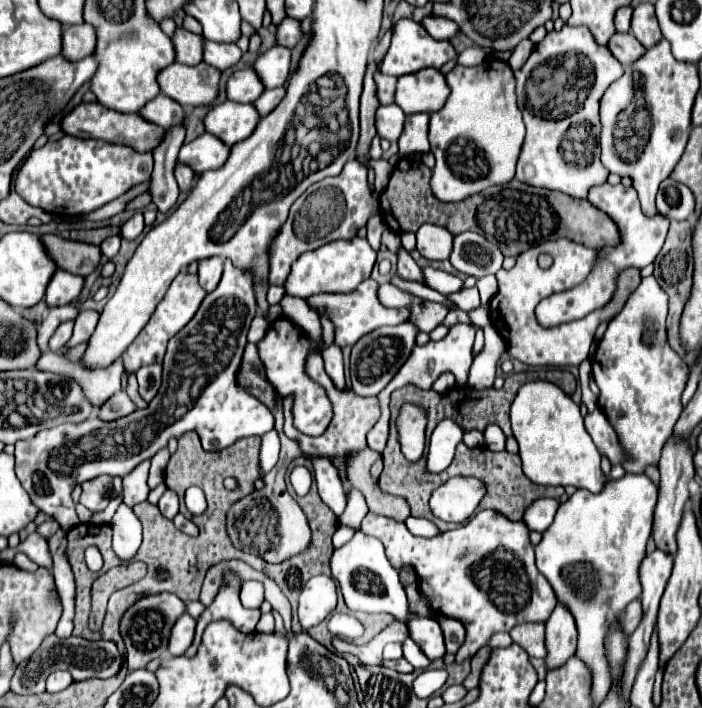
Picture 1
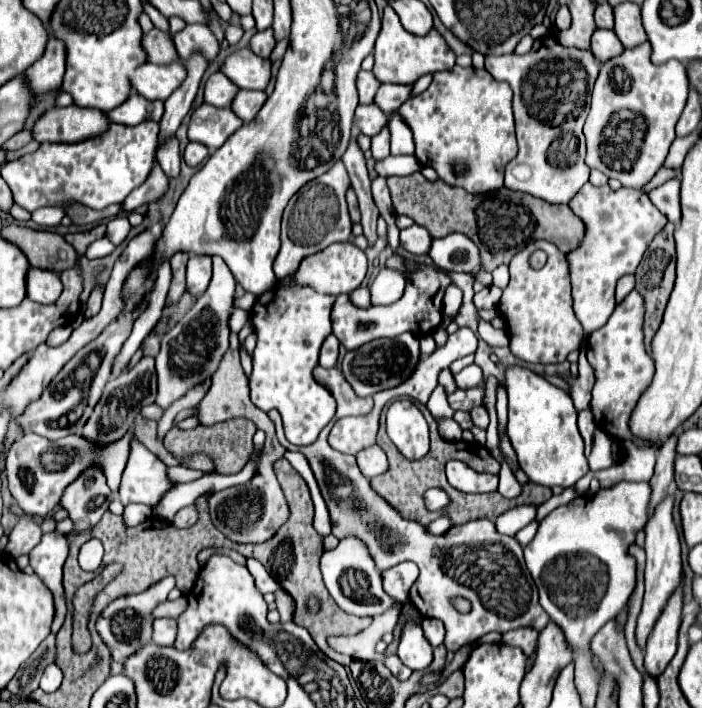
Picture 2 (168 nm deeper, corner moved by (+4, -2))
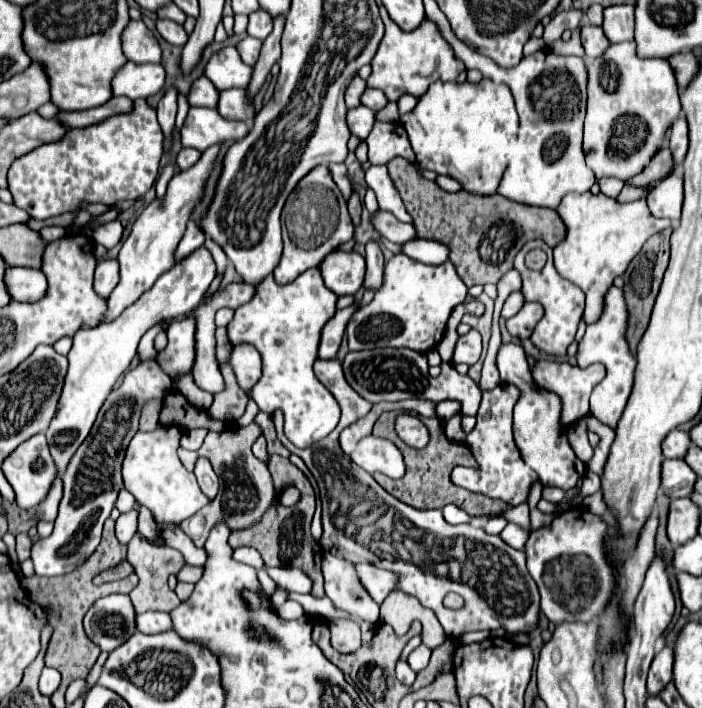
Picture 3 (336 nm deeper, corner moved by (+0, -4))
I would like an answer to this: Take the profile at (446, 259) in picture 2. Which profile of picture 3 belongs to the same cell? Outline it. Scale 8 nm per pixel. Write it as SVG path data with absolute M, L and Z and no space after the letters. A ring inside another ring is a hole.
M415 238L411 242L405 242L401 246L401 252L413 260L425 262L425 264L437 264L437 262L447 262L449 252L445 250L445 246L431 242L431 240L421 240Z

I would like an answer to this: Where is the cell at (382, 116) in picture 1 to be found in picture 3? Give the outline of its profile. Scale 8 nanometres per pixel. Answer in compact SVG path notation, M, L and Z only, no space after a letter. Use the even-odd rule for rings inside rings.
M357 106L347 112L349 132L361 140L365 140L369 136L369 130L373 128L373 124L375 124L375 112L365 106Z

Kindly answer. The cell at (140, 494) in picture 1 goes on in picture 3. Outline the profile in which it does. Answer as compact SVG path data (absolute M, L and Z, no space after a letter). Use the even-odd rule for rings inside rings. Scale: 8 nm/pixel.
M171 426L157 428L151 432L137 432L125 452L123 460L125 488L135 496L135 500L139 500L153 512L157 522L181 524L197 510L201 510L205 504L209 504L209 498L197 486L195 474L185 470L185 466L177 456L179 438L181 432Z

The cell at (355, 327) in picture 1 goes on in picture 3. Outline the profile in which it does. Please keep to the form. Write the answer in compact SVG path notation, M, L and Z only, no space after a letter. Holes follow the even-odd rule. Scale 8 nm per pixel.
M395 254L384 268L383 288L375 294L375 298L357 310L349 324L347 324L347 338L349 338L349 350L369 350L369 348L409 348L419 354L425 354L433 350L445 330L445 324L453 312L455 306L463 304L467 298L467 286L459 278L455 266L451 262L443 262L437 266L423 264L417 260L407 258L405 254Z

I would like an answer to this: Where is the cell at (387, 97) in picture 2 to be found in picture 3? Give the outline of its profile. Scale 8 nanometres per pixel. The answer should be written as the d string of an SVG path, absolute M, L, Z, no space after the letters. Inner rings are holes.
M367 88L363 94L361 94L361 104L371 108L373 112L381 110L385 104L387 104L387 98L385 94L381 94L381 90L375 90L375 88Z

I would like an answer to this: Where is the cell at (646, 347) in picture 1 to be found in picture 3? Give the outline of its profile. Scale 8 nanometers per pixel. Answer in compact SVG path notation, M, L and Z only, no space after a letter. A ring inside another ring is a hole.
M611 286L603 298L603 312L601 312L599 320L587 326L587 332L581 338L579 350L577 350L577 364L579 366L589 366L589 364L599 362L607 368L607 376L591 392L589 414L595 416L597 420L601 420L603 424L607 424L609 428L617 426L617 422L625 410L625 402L627 402L631 388L633 388L633 370L637 364L633 354L627 348L627 342L625 342L625 322L627 322L627 314L625 314L625 300L623 300L621 288Z

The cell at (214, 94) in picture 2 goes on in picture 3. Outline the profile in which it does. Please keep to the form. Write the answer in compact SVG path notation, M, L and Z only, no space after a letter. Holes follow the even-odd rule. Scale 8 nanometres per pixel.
M197 78L191 84L191 90L187 94L189 106L201 106L201 108L217 108L217 88L205 78Z

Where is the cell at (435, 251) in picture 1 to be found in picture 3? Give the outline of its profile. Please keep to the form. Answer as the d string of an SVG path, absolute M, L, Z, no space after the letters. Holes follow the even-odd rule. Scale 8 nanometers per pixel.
M377 210L371 216L371 224L373 228L387 240L395 242L395 244L403 244L409 240L415 240L415 230L411 224L403 224L399 222L391 212L387 210Z

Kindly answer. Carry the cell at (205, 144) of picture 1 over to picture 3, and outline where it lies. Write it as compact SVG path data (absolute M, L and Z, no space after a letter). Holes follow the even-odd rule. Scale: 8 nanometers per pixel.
M183 148L179 154L177 154L177 166L181 170L187 170L189 166L193 166L197 162L197 158L201 156L199 150L193 150L193 148Z

